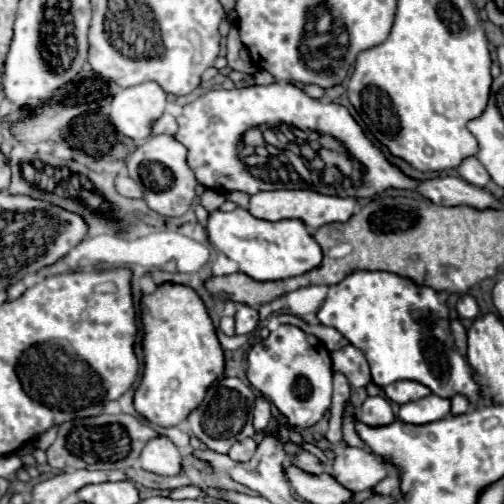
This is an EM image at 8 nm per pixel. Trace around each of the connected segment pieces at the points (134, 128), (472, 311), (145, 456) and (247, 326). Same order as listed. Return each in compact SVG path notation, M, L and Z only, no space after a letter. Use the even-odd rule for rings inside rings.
M156 82L120 90L110 104L110 120L128 138L148 138L152 124L162 116L166 92Z
M464 294L456 302L456 312L458 312L460 318L476 318L478 316L478 304L470 294Z
M156 436L144 446L140 454L140 464L148 472L164 476L174 476L182 472L180 452L166 436Z
M240 306L236 312L236 334L248 334L258 324L258 310L252 306Z

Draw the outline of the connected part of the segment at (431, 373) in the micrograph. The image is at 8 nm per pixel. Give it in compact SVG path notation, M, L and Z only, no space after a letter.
M354 272L328 288L318 318L364 352L376 386L416 380L442 398L450 400L462 394L472 404L482 402L474 370L454 346L448 306L440 302L436 290L390 272Z

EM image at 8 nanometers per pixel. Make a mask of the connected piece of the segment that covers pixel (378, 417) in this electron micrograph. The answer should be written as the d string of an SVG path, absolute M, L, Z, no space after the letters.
M368 396L366 402L362 404L360 412L358 412L358 418L372 426L372 428L380 428L380 426L388 426L396 420L392 408L390 408L390 402L382 396Z

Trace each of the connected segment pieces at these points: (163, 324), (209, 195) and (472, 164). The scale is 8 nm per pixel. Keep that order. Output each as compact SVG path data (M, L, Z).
M164 282L156 286L152 294L142 294L140 310L144 328L144 372L140 394L134 394L134 408L158 426L176 426L204 400L208 386L222 374L224 352L196 290Z
M206 190L206 192L202 194L202 198L200 198L200 204L202 204L208 212L214 212L214 210L218 210L218 208L222 206L224 200L226 200L226 196L224 196L222 192L218 192L218 190Z
M476 156L466 158L466 160L460 164L458 174L460 174L466 182L470 182L470 184L474 184L474 186L486 186L486 184L490 182L490 176L488 176L486 168L476 160Z

